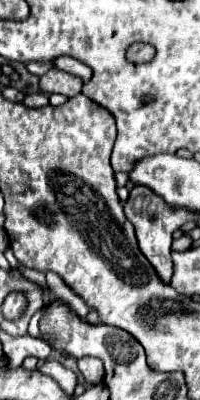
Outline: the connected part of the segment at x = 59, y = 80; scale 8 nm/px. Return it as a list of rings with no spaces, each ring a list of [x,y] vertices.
[[[51,69],[45,77],[41,77],[39,81],[41,85],[41,91],[45,93],[61,93],[65,97],[75,97],[79,93],[79,89],[83,87],[83,81],[75,75],[69,75],[65,71],[57,71],[57,69]]]

